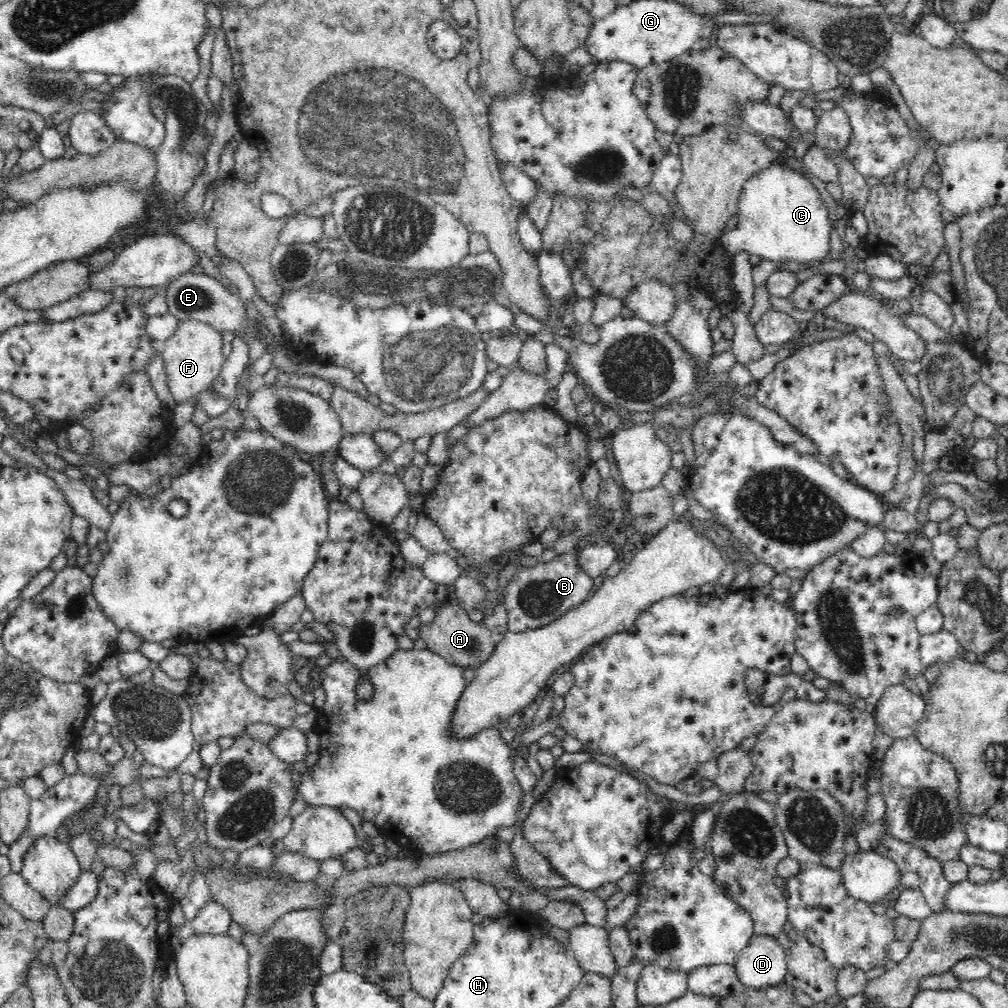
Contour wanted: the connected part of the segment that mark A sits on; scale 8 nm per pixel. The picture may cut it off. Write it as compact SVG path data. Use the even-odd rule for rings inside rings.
M454 600L443 605L432 622L428 624L420 622L416 632L430 650L463 669L470 665L478 668L492 654L497 643L492 637L492 632L479 620L470 617L470 614L461 607L460 602Z

